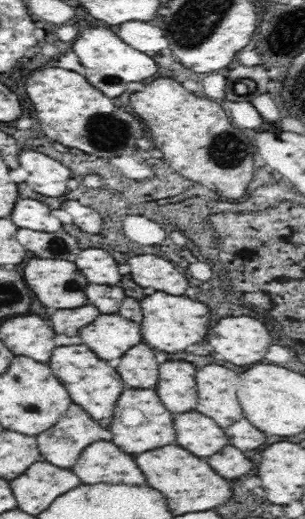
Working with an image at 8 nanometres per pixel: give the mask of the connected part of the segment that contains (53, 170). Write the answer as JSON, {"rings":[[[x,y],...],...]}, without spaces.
{"rings":[[[20,152],[18,156],[20,168],[24,168],[28,172],[26,184],[42,194],[42,196],[50,196],[50,198],[58,198],[62,194],[66,194],[66,186],[68,180],[72,176],[72,172],[68,168],[64,168],[64,164],[52,160],[46,154],[40,152]]]}

